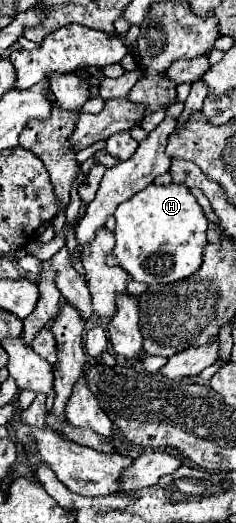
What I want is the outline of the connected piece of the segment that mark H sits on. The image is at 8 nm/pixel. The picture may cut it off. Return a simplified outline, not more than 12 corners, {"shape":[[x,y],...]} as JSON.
{"shape":[[185,185],[115,211],[111,265],[171,283],[201,267],[207,217]]}

